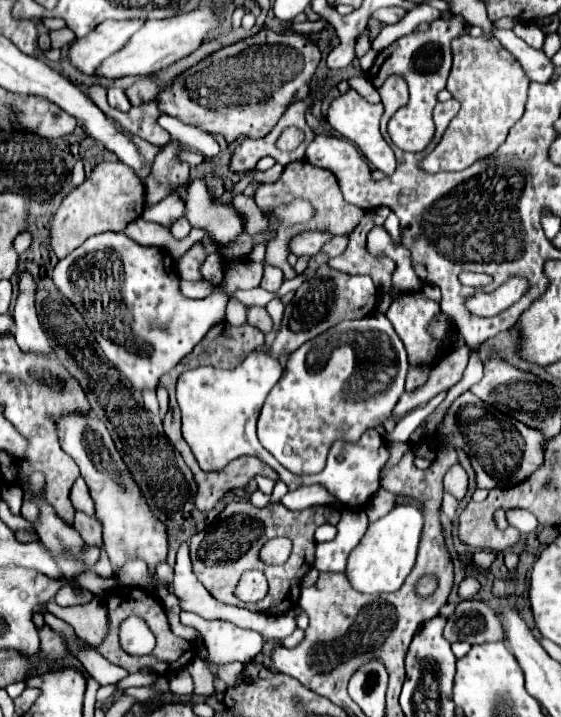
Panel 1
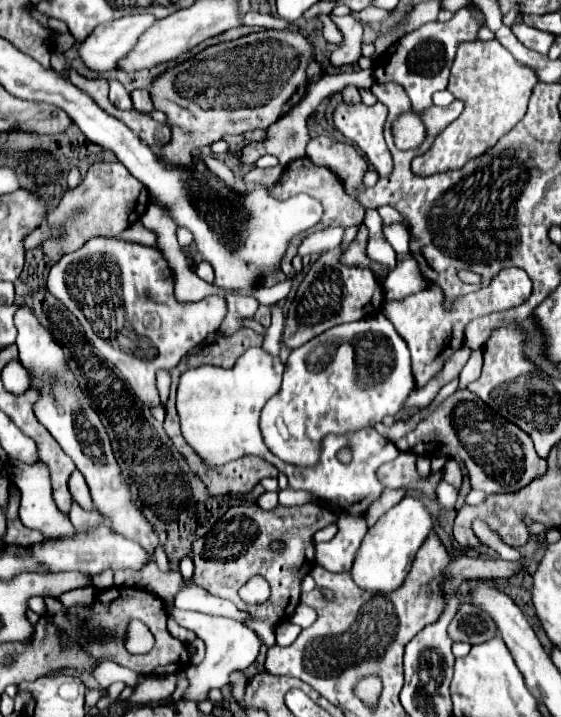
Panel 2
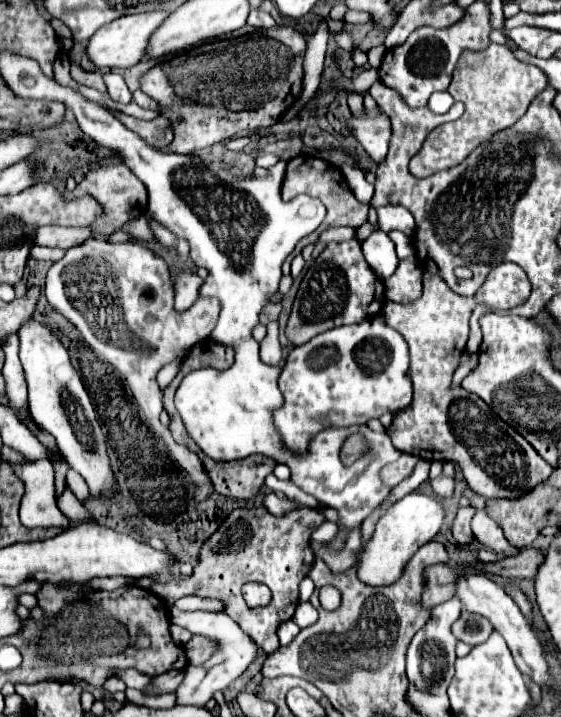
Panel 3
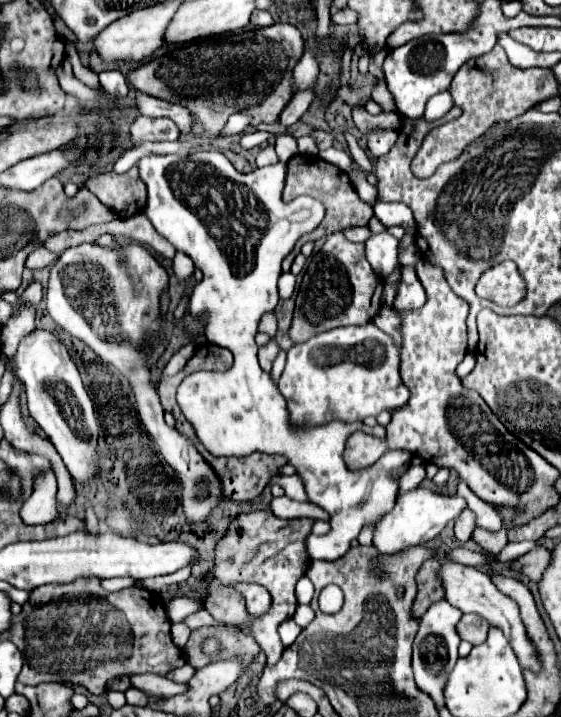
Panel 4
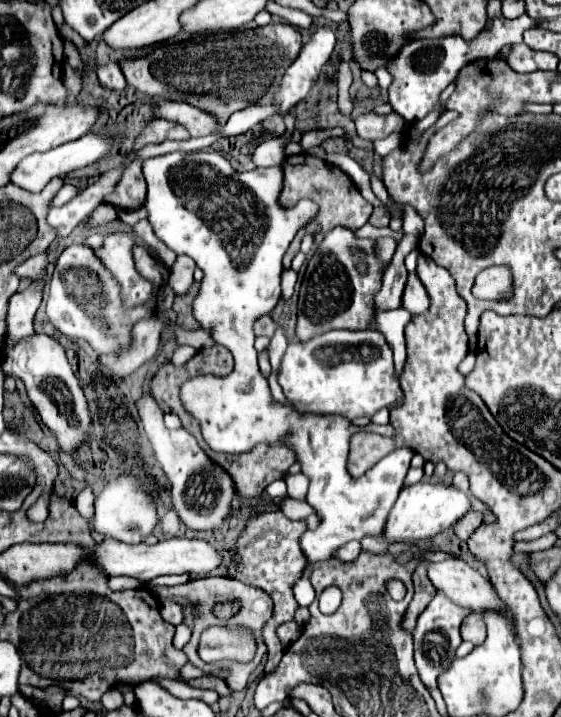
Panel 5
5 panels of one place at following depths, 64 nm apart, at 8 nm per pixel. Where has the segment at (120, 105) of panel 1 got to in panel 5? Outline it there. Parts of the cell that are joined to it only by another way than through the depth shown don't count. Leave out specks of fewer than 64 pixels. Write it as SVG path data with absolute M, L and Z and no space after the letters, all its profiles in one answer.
M108 62L108 64L98 66L98 78L100 78L100 82L104 86L108 86L112 90L122 90L128 84L122 70L120 70L120 66L116 62Z

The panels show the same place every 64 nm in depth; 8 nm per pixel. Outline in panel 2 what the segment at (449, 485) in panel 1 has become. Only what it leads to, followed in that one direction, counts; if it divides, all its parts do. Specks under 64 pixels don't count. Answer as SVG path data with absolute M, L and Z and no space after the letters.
M449 458L444 466L443 479L449 484L452 484L456 488L457 492L459 492L463 481L462 470L459 463L455 459Z

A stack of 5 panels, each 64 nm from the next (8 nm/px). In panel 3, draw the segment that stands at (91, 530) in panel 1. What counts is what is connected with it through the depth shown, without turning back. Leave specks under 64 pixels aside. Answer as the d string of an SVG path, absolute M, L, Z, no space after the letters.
M64 488L64 492L58 496L58 508L70 516L72 520L84 520L90 518L90 512L82 506L82 502L74 496L74 492L70 488Z

